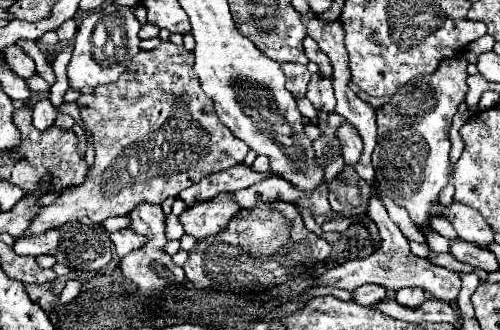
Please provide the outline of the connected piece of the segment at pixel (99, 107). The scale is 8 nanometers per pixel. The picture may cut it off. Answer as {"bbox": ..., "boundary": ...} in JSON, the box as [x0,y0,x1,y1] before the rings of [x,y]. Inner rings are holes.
{"bbox":[25,41,249,235],"boundary":[[[163,41],[157,49],[135,55],[117,83],[95,87],[93,93],[81,95],[77,105],[81,109],[81,119],[93,133],[95,163],[83,185],[65,189],[53,205],[43,207],[25,235],[41,235],[51,227],[59,227],[67,221],[79,221],[81,217],[91,217],[95,223],[103,223],[109,217],[127,215],[139,203],[163,203],[167,197],[179,195],[205,175],[241,163],[249,151],[241,139],[235,139],[235,135],[231,135],[231,131],[215,119],[215,105],[207,99],[207,95],[203,95],[193,71],[193,53],[171,41]]]}

